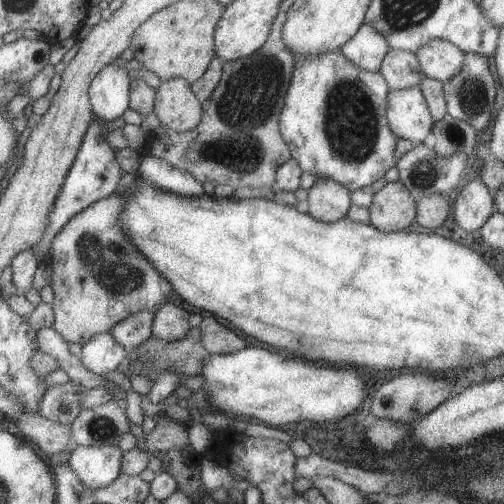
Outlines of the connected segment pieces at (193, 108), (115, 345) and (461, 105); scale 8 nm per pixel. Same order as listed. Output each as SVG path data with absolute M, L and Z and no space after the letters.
M182 77L161 81L155 89L155 104L153 111L161 124L178 132L196 128L203 113L191 84Z
M105 332L94 336L94 338L90 339L85 345L83 345L80 357L82 364L87 369L90 369L94 374L103 376L108 371L116 370L116 367L121 362L125 362L127 354L127 349L125 349L123 345L112 336L112 333Z
M465 53L461 69L456 76L443 82L443 91L447 102L447 112L450 116L470 124L478 132L482 132L490 124L492 106L496 98L496 82L488 67L489 56Z

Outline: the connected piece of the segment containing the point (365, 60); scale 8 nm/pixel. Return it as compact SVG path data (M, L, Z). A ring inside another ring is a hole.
M364 22L340 49L357 67L365 71L376 71L380 69L383 58L389 51L389 44L384 35Z

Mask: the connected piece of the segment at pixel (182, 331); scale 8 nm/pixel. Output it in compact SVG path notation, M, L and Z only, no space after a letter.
M164 303L153 318L153 337L165 341L184 340L191 330L188 318L190 313L173 303Z

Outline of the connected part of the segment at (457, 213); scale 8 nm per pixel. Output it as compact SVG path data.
M480 176L468 181L454 202L454 218L467 232L474 232L490 218L495 207L492 191Z

